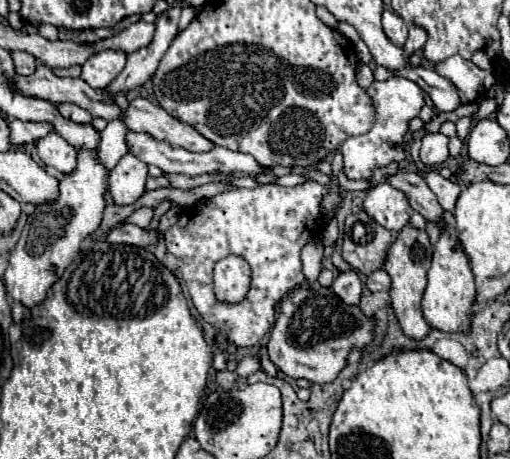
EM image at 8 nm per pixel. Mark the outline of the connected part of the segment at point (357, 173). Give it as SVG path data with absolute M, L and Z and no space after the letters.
M386 79L374 81L368 87L368 95L374 99L376 107L376 123L374 127L358 137L350 137L340 145L344 155L344 173L348 179L366 179L380 167L388 167L390 163L400 163L406 157L404 151L404 135L408 131L408 121L418 117L420 109L424 107L424 93L422 89L410 79Z

